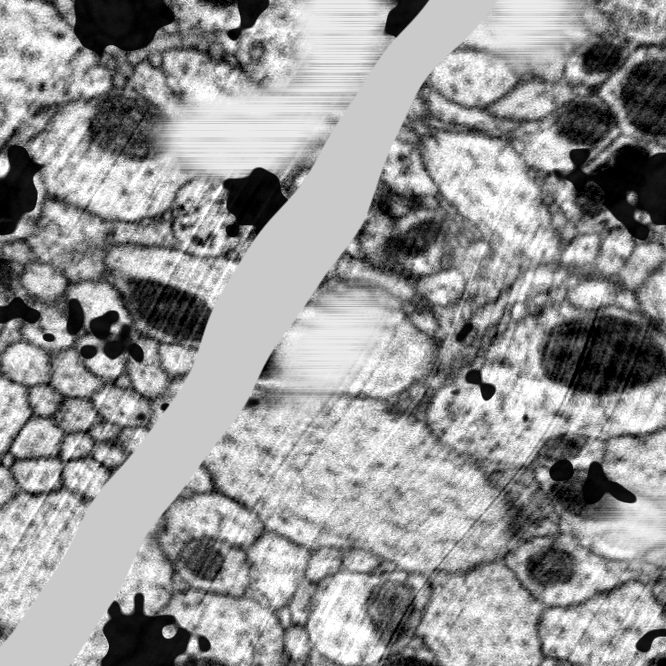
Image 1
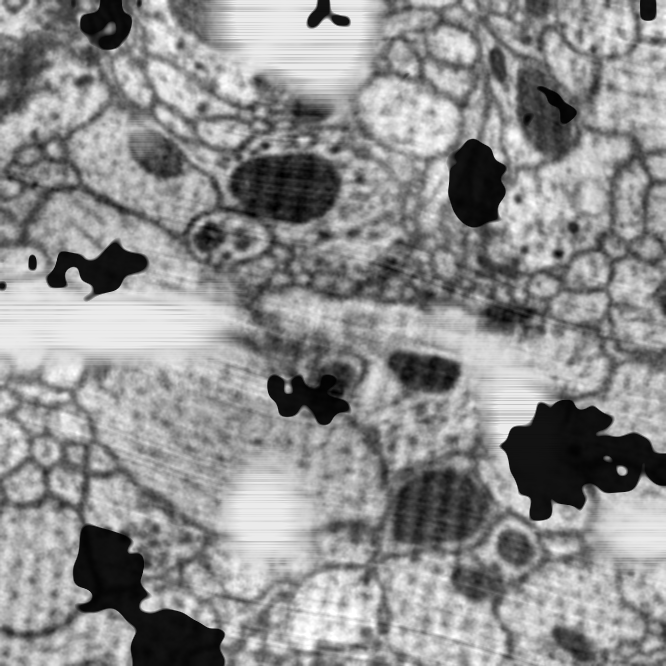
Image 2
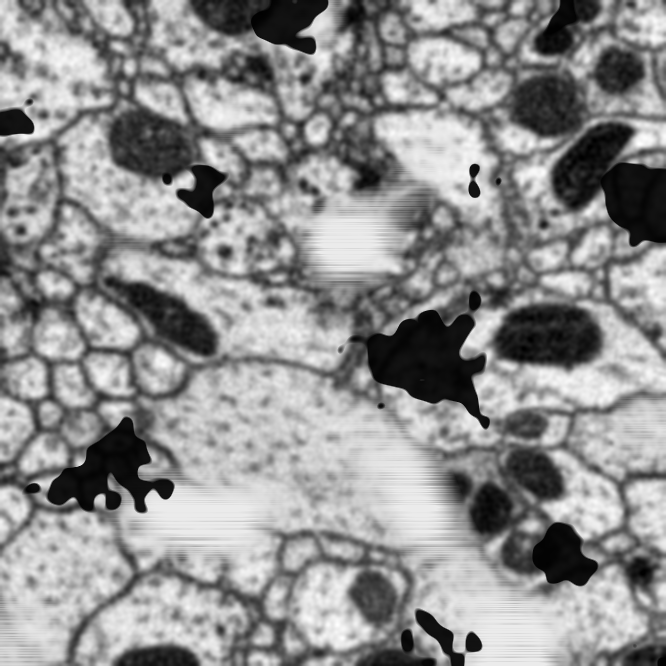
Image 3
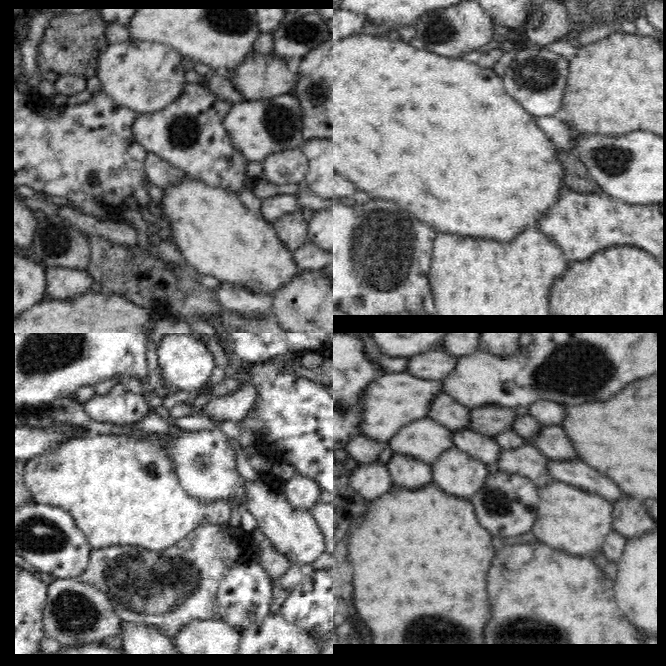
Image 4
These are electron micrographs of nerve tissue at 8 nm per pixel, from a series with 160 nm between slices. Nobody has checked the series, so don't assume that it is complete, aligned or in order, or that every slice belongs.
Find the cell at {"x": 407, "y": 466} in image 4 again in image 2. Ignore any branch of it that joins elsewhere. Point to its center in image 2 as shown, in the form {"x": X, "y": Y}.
{"x": 27, "y": 485}

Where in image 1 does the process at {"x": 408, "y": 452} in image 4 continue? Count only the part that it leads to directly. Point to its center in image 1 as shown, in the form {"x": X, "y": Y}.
{"x": 40, "y": 439}

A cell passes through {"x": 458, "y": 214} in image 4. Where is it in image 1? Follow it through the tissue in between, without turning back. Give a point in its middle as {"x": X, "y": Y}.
{"x": 385, "y": 488}

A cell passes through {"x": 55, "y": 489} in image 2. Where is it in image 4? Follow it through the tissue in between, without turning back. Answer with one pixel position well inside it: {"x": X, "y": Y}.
{"x": 458, "y": 473}

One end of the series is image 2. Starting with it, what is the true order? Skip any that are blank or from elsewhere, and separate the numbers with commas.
2, 3, 1, 4

